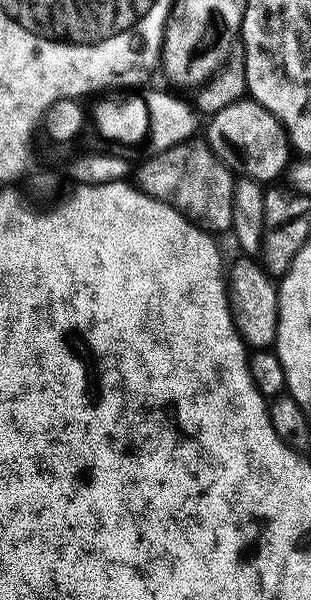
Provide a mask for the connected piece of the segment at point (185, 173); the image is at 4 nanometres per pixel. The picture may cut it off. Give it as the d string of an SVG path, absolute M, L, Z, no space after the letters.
M190 139L183 145L160 150L150 165L138 173L136 180L144 193L174 205L184 211L190 221L206 230L232 230L234 174L228 165L214 156L204 140L197 140Z

